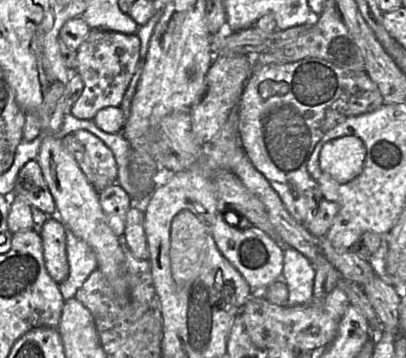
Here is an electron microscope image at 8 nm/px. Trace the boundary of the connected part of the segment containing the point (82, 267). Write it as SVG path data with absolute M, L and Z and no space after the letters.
M67 228L66 252L69 274L63 282L59 283L60 292L65 300L74 298L89 275L98 268L93 249Z

